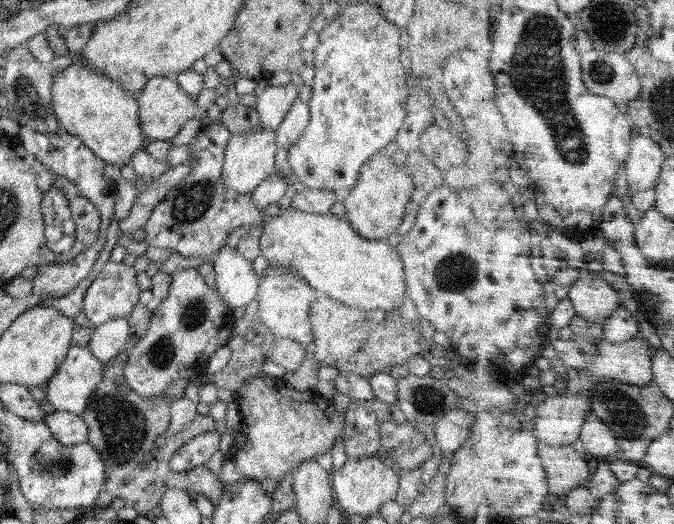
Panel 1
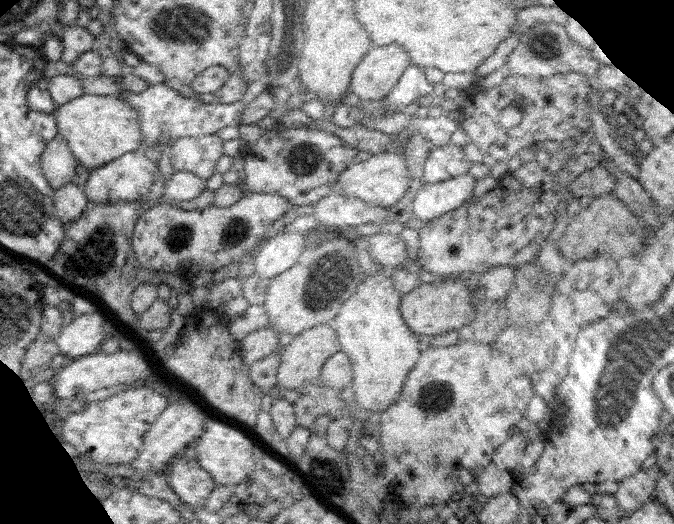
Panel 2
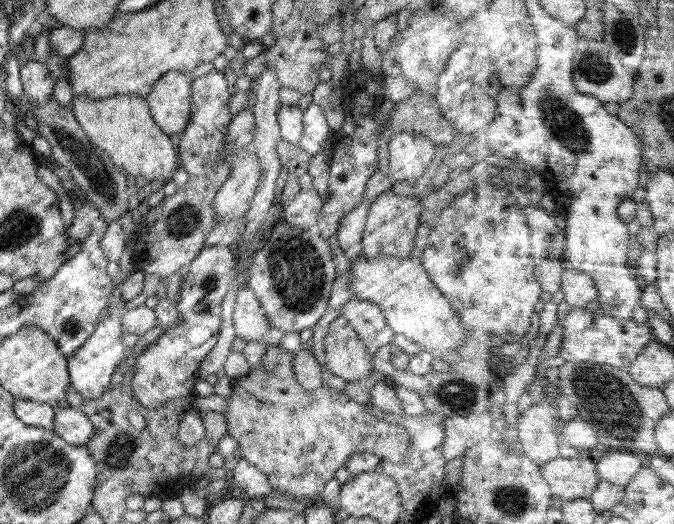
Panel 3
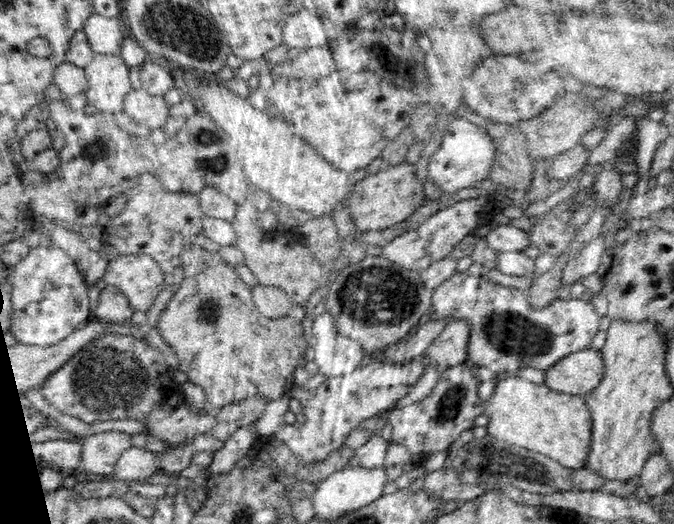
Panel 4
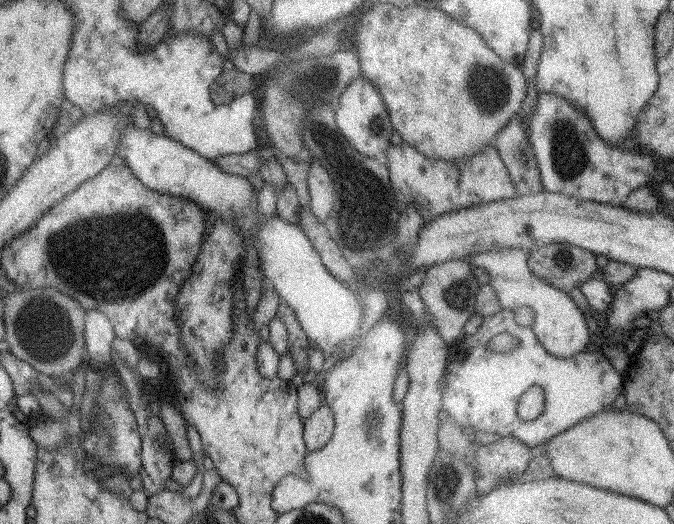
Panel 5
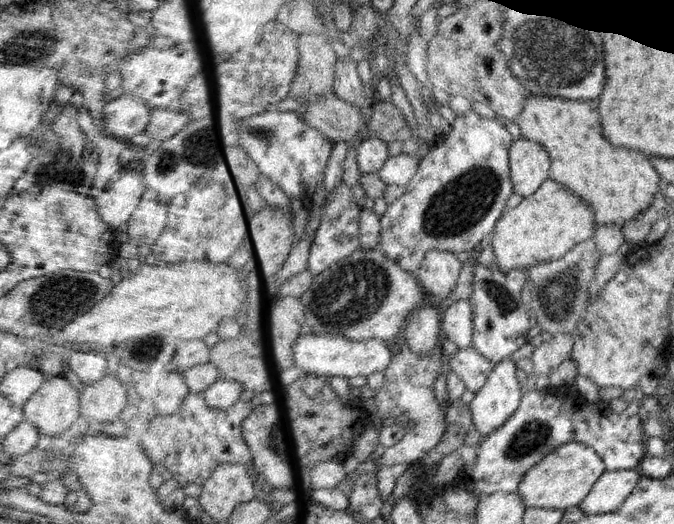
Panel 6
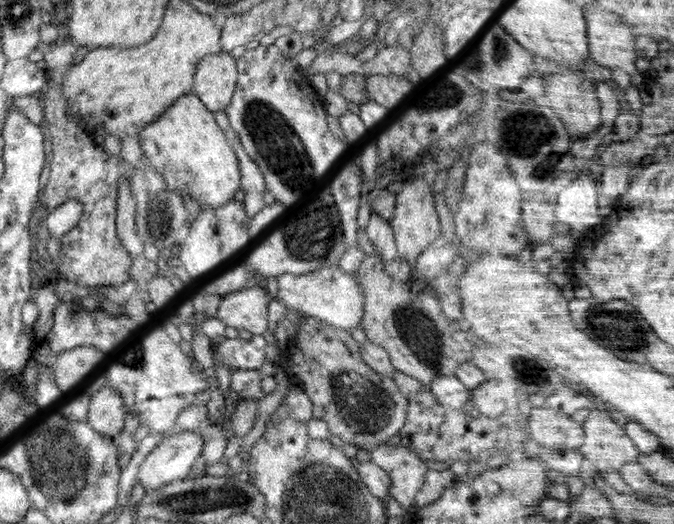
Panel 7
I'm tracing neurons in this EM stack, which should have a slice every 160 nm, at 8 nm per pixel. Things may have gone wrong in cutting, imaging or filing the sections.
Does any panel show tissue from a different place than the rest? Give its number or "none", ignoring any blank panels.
5

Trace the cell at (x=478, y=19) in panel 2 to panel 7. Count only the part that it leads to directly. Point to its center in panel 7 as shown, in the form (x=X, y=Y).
(x=122, y=90)

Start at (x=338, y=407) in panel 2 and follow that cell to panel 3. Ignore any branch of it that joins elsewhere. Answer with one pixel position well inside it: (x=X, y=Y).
(x=346, y=357)

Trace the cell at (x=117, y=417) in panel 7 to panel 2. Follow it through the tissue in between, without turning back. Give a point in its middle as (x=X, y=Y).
(x=70, y=201)

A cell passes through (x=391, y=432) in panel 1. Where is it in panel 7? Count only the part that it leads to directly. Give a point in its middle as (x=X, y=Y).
(x=363, y=408)

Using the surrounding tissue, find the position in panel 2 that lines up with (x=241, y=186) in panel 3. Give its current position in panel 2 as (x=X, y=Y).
(x=361, y=184)

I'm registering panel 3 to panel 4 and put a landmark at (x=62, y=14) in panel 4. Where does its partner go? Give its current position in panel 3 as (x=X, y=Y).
(x=649, y=510)

